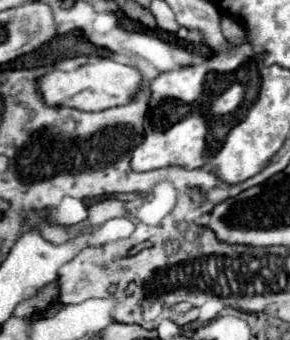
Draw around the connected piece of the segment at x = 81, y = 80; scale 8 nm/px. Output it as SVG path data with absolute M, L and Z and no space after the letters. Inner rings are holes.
M106 57L91 60L69 72L55 68L41 74L41 80L37 80L37 92L41 92L41 98L45 100L45 104L53 108L69 106L69 108L99 112L111 106L127 104L139 84L141 84L141 76L133 66L125 66Z

